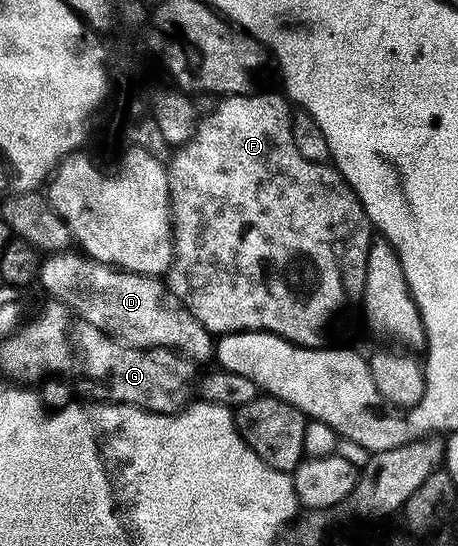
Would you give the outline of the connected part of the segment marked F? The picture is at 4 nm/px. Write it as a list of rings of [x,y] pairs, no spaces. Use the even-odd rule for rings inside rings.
[[[251,92],[251,93],[249,93],[249,94],[228,94],[228,95],[225,95],[225,97],[223,97],[223,98],[222,98],[222,99],[221,99],[221,101],[219,101],[219,102],[222,102],[222,103],[220,103],[220,104],[219,104],[219,106],[218,106],[218,107],[216,107],[216,108],[215,108],[215,110],[214,110],[214,111],[212,111],[212,112],[211,112],[211,114],[210,114],[210,115],[208,115],[208,116],[207,116],[207,118],[206,118],[206,115],[205,115],[205,117],[203,117],[203,118],[202,118],[202,119],[201,119],[201,121],[199,121],[199,124],[198,124],[198,129],[197,129],[197,130],[196,130],[196,131],[195,131],[195,134],[194,134],[194,135],[193,135],[193,137],[192,137],[192,138],[191,138],[191,139],[190,139],[190,141],[189,141],[189,142],[187,142],[187,143],[186,143],[186,145],[184,145],[184,146],[182,146],[182,147],[179,147],[179,148],[178,148],[178,149],[175,149],[175,150],[174,150],[174,151],[173,151],[173,154],[174,154],[174,159],[172,159],[172,160],[171,160],[171,159],[169,159],[169,162],[168,162],[168,169],[169,169],[169,171],[170,171],[170,176],[171,176],[171,179],[172,179],[172,194],[173,194],[173,197],[174,197],[174,199],[173,199],[173,219],[174,219],[174,256],[175,256],[175,262],[174,262],[174,264],[173,264],[173,266],[172,266],[172,267],[171,267],[171,270],[170,270],[170,273],[169,273],[169,276],[168,276],[168,287],[169,287],[169,289],[170,289],[170,291],[172,291],[172,292],[173,292],[173,293],[174,293],[174,294],[175,294],[175,295],[176,295],[176,296],[177,296],[177,297],[178,297],[178,298],[179,298],[179,300],[181,300],[181,301],[182,301],[182,302],[183,302],[183,304],[184,304],[184,305],[185,305],[185,306],[186,306],[186,308],[187,308],[187,310],[188,310],[188,312],[190,312],[190,313],[191,313],[191,314],[192,314],[192,316],[194,316],[194,317],[195,317],[195,318],[196,318],[196,320],[198,320],[198,321],[199,321],[199,322],[200,322],[200,324],[202,324],[202,325],[204,325],[204,326],[206,326],[206,329],[207,329],[207,330],[209,330],[209,331],[210,331],[210,332],[211,332],[211,334],[212,334],[212,335],[214,335],[214,336],[221,336],[221,335],[223,335],[223,334],[241,334],[241,333],[242,333],[242,331],[243,331],[243,330],[265,330],[265,331],[267,331],[267,332],[272,332],[272,333],[274,333],[274,334],[275,334],[275,335],[276,335],[276,336],[280,336],[280,337],[281,337],[281,338],[287,338],[287,340],[289,340],[289,341],[290,341],[290,342],[294,342],[294,343],[295,343],[295,344],[296,344],[296,345],[298,345],[298,346],[313,346],[313,347],[315,347],[315,348],[334,348],[334,347],[337,347],[337,346],[338,346],[338,345],[339,345],[339,344],[338,344],[338,343],[337,343],[337,342],[342,342],[342,341],[344,341],[344,340],[345,340],[345,338],[346,338],[346,337],[348,337],[348,336],[349,336],[349,334],[350,334],[350,333],[352,333],[352,332],[353,332],[353,330],[354,330],[354,321],[356,321],[356,320],[357,320],[357,318],[360,318],[360,303],[361,303],[361,302],[362,302],[362,293],[363,293],[363,292],[364,292],[364,284],[365,284],[365,283],[366,283],[366,265],[367,265],[367,264],[368,264],[368,256],[369,256],[369,252],[370,252],[370,244],[371,244],[371,241],[372,241],[372,223],[371,223],[371,221],[370,221],[370,217],[369,217],[369,216],[368,216],[368,215],[367,215],[367,214],[366,214],[366,212],[365,212],[365,210],[364,210],[364,208],[363,208],[363,207],[362,207],[362,204],[361,204],[361,202],[360,202],[360,200],[359,200],[359,199],[358,199],[358,196],[357,196],[357,194],[355,194],[355,192],[354,192],[354,190],[353,190],[353,189],[352,189],[352,188],[351,188],[351,186],[350,186],[350,185],[349,185],[349,183],[347,183],[347,182],[346,182],[346,177],[345,177],[345,175],[343,175],[343,174],[342,174],[342,173],[341,173],[341,171],[339,171],[339,170],[338,170],[338,167],[337,167],[337,166],[335,166],[335,165],[333,165],[333,164],[327,164],[327,166],[325,166],[325,164],[324,164],[324,163],[322,163],[322,162],[313,162],[313,160],[312,160],[312,159],[310,159],[310,158],[305,158],[305,156],[304,156],[304,155],[302,155],[302,150],[301,150],[301,148],[300,148],[300,147],[298,147],[298,142],[297,142],[297,140],[296,140],[296,139],[294,139],[294,114],[293,114],[293,112],[292,112],[292,111],[290,111],[290,109],[292,109],[292,106],[291,106],[291,103],[290,103],[290,102],[289,102],[289,101],[287,101],[287,99],[286,99],[286,98],[285,98],[285,97],[283,97],[283,95],[282,95],[282,94],[281,94],[281,93],[279,93],[279,94],[280,94],[280,95],[278,95],[278,94],[258,94],[258,93],[259,93],[259,92]],[[318,242],[336,242],[336,244],[334,244],[334,248],[336,248],[336,252],[334,252],[334,256],[330,256],[330,262],[332,262],[332,266],[334,266],[334,270],[338,270],[338,276],[336,276],[336,278],[334,278],[334,280],[324,280],[324,276],[322,276],[322,274],[324,274],[324,272],[322,272],[322,266],[320,266],[320,262],[318,262],[318,258],[316,258],[316,256],[312,256],[312,254],[310,254],[310,252],[308,252],[308,250],[312,250],[312,248],[314,248],[314,246],[316,246],[316,244],[318,244]],[[350,242],[356,242],[356,244],[358,244],[358,246],[352,246],[352,248],[356,248],[356,252],[358,252],[358,256],[356,256],[356,258],[354,258],[354,256],[352,256],[352,258],[350,258]],[[352,270],[354,270],[354,274],[356,274],[356,276],[360,276],[360,282],[354,282],[354,284],[360,284],[360,286],[352,286],[352,284],[350,284],[350,278],[352,278],[352,276],[354,276],[354,274],[350,274],[350,272],[352,272]]]

